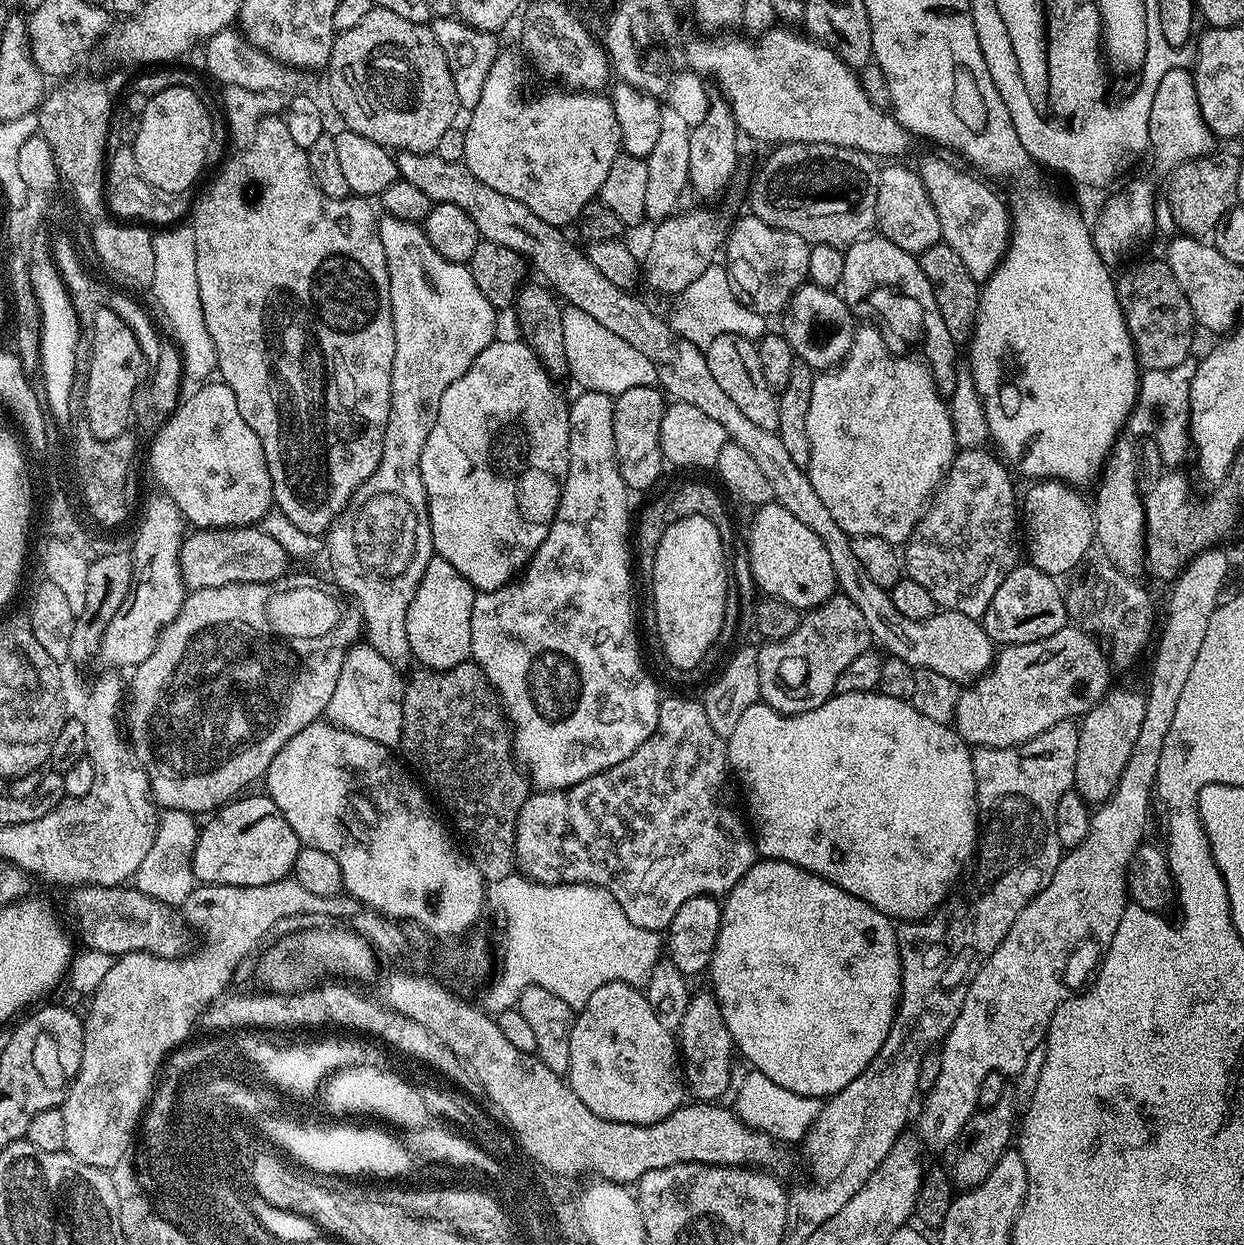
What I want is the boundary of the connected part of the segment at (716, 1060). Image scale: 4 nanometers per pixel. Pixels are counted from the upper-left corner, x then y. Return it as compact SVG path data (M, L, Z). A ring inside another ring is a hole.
M704 990L691 997L686 1006L686 1014L678 1029L678 1051L682 1057L684 1082L689 1093L692 1092L697 1101L716 1102L720 1095L733 1083L732 1056L734 1045L730 1030L726 1030L726 1022L722 1018L722 1010L718 1006L711 991Z

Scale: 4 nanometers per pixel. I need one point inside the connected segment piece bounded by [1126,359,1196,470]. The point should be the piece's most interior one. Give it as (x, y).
(1168, 389)

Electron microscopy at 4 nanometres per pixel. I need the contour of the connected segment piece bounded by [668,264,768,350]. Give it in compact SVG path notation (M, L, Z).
M713 264L698 276L697 281L682 292L675 304L668 321L673 330L692 345L697 345L706 350L712 342L722 334L734 334L736 337L746 338L753 342L759 341L768 328L766 328L767 317L746 307L737 298L732 288L732 282L725 265Z

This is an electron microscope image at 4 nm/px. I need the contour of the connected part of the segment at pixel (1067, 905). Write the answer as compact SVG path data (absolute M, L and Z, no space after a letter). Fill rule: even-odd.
M1213 546L1205 552L1197 553L1184 565L1180 575L1171 585L1173 588L1168 596L1168 617L1164 620L1164 629L1161 632L1159 629L1158 639L1154 644L1156 657L1152 660L1152 673L1148 676L1148 688L1146 687L1146 714L1142 718L1138 738L1130 750L1126 770L1122 770L1122 778L1118 778L1111 798L1092 812L1090 830L1086 838L1078 846L1067 849L1061 855L1060 864L1054 870L1054 878L1050 878L1048 885L1027 904L1022 914L1018 914L1006 938L1002 938L994 954L988 956L975 976L968 981L962 1010L939 1049L942 1070L938 1070L938 1079L923 1097L920 1136L928 1148L944 1148L947 1144L957 1143L960 1133L968 1125L968 1119L978 1111L978 1090L982 1086L982 1078L986 1078L986 1074L991 1072L1001 1072L1005 1078L1019 1074L1022 1066L1026 1066L1028 1055L1045 1043L1048 1027L1058 1006L1062 1006L1062 1002L1069 996L1079 993L1093 979L1094 973L1100 967L1112 936L1118 930L1118 922L1122 922L1124 909L1130 903L1128 863L1145 839L1148 803L1151 805L1154 800L1162 742L1166 740L1170 722L1174 720L1174 710L1178 710L1178 697L1186 686L1186 678L1190 678L1190 669L1198 658L1198 650L1202 650L1206 626L1210 626L1210 618L1221 603L1220 591L1228 580L1228 556L1222 549L1223 547Z

